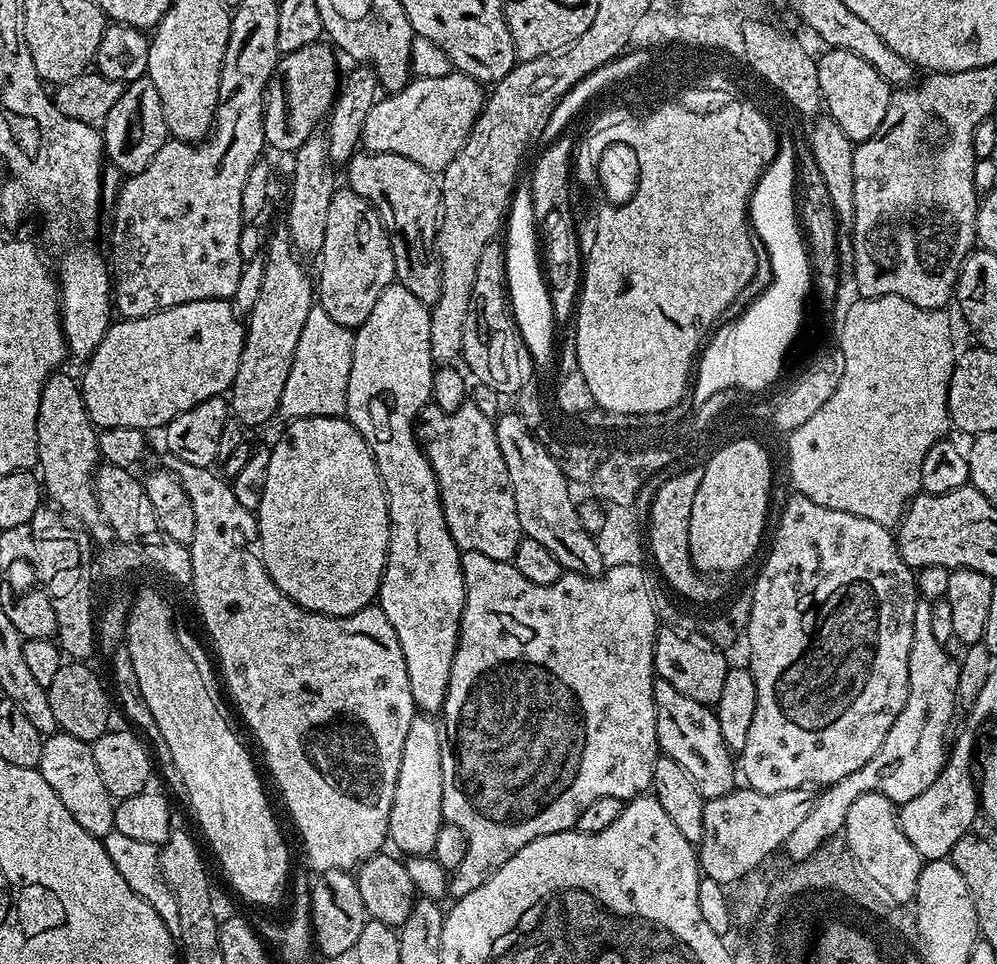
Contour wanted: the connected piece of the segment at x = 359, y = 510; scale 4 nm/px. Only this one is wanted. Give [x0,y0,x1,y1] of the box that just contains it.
[258,416,388,616]

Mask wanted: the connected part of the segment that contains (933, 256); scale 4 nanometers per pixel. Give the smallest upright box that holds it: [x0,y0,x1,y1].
[850,74,978,310]

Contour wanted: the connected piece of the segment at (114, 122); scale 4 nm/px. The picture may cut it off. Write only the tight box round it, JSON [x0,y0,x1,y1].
[102,75,170,177]

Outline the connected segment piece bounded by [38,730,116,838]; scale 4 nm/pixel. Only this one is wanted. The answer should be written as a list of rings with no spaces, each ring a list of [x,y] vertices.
[[[59,730],[43,737],[43,742],[38,771],[42,778],[46,778],[46,782],[50,782],[50,790],[62,798],[62,806],[74,814],[74,822],[78,822],[82,830],[101,838],[111,834],[116,826],[116,810],[112,796],[106,790],[106,782],[102,782],[102,774],[98,774],[98,762],[94,762],[91,743]]]

